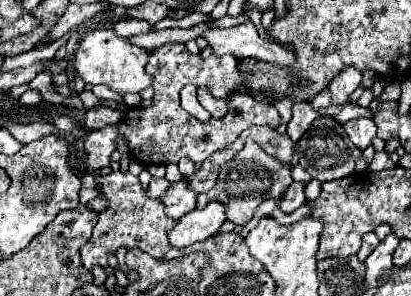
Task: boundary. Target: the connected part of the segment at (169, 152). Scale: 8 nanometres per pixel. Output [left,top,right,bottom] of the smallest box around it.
[84,43,280,173]

